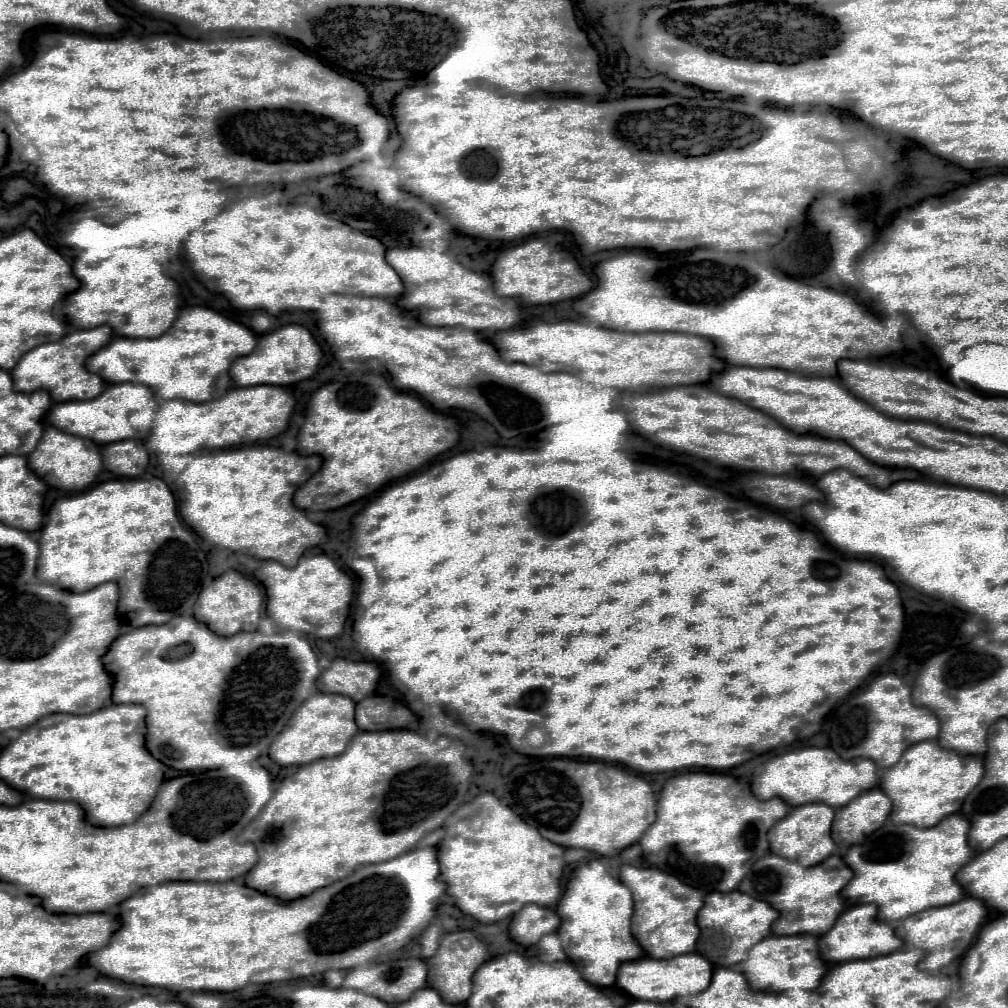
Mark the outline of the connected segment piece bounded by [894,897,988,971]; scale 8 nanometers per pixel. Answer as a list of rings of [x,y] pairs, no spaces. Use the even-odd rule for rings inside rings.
[[[964,897],[958,903],[952,903],[940,909],[926,909],[912,917],[906,917],[898,925],[894,925],[894,929],[896,929],[896,935],[904,941],[904,949],[926,951],[926,957],[918,963],[918,969],[936,971],[964,955],[964,949],[972,945],[976,931],[986,921],[986,915],[988,915],[986,905],[980,905],[980,901],[976,901],[974,897]]]

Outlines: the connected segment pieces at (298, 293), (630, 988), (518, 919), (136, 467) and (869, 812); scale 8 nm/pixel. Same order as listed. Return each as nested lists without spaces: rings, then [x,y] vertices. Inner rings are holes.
[[[254,197],[240,199],[194,231],[186,239],[182,253],[206,289],[226,295],[228,303],[240,311],[264,309],[270,315],[278,315],[288,309],[318,309],[320,301],[328,295],[352,293],[396,299],[404,291],[400,277],[396,277],[396,271],[384,261],[386,249],[376,237],[354,231],[338,219],[316,213],[308,205],[268,207]]]
[[[696,953],[678,955],[672,959],[640,957],[640,959],[626,961],[620,965],[614,987],[628,993],[632,999],[668,1003],[674,997],[682,997],[688,993],[700,993],[700,989],[708,985],[708,977],[712,977],[712,969],[714,967],[702,955],[696,955]]]
[[[524,905],[510,921],[508,933],[510,939],[520,945],[534,945],[536,939],[554,933],[556,925],[560,925],[560,917],[552,913],[552,907]]]
[[[118,441],[102,447],[102,461],[116,477],[140,477],[148,465],[148,451],[142,441]]]
[[[878,787],[860,793],[848,805],[836,811],[832,823],[834,843],[846,849],[864,841],[866,835],[874,833],[884,825],[888,809],[892,809],[892,801],[888,801],[888,797],[884,797],[884,793]]]

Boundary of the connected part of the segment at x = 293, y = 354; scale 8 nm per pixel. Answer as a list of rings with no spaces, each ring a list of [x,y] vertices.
[[[284,325],[272,333],[262,335],[258,339],[256,349],[248,357],[238,357],[230,367],[230,379],[234,381],[236,387],[252,387],[252,385],[290,387],[314,375],[320,363],[320,355],[322,351],[306,327]]]

